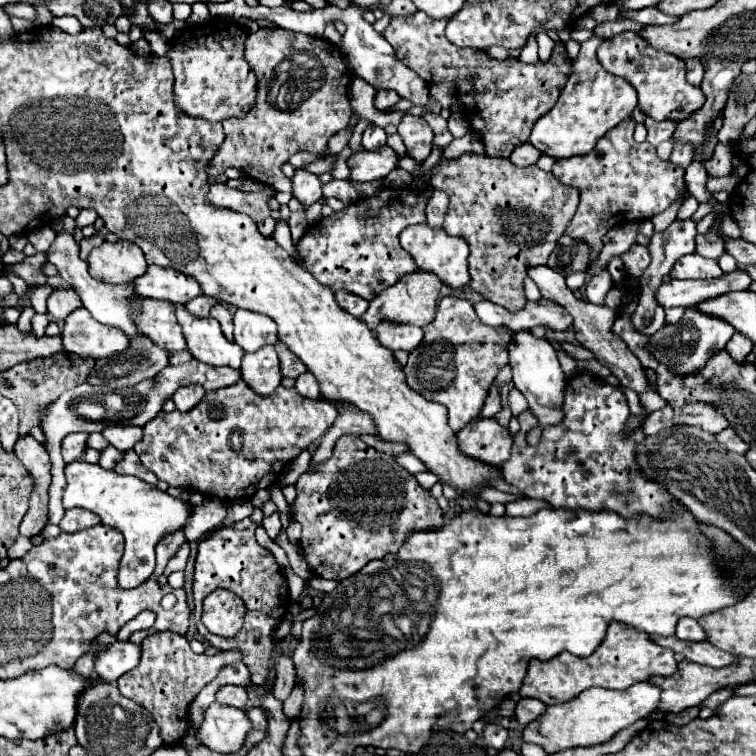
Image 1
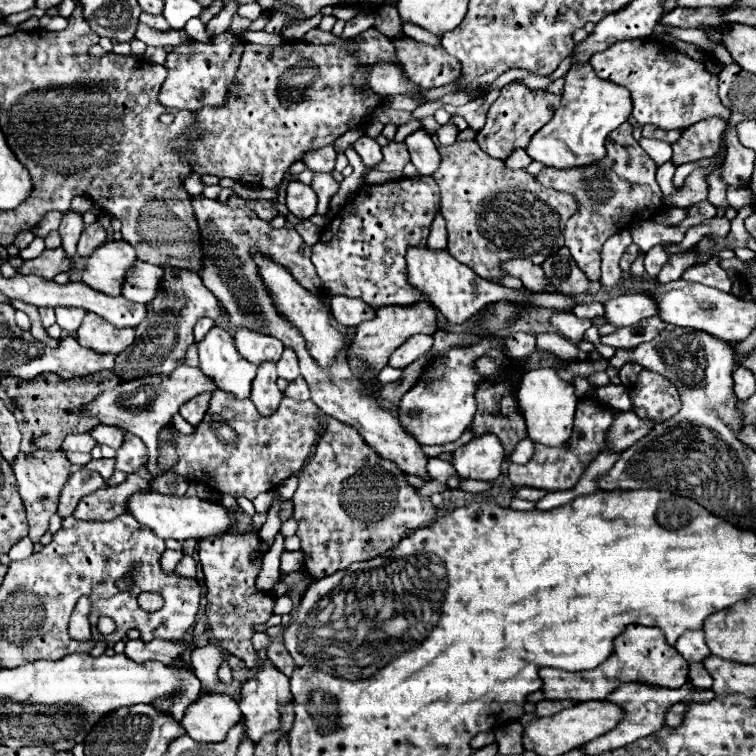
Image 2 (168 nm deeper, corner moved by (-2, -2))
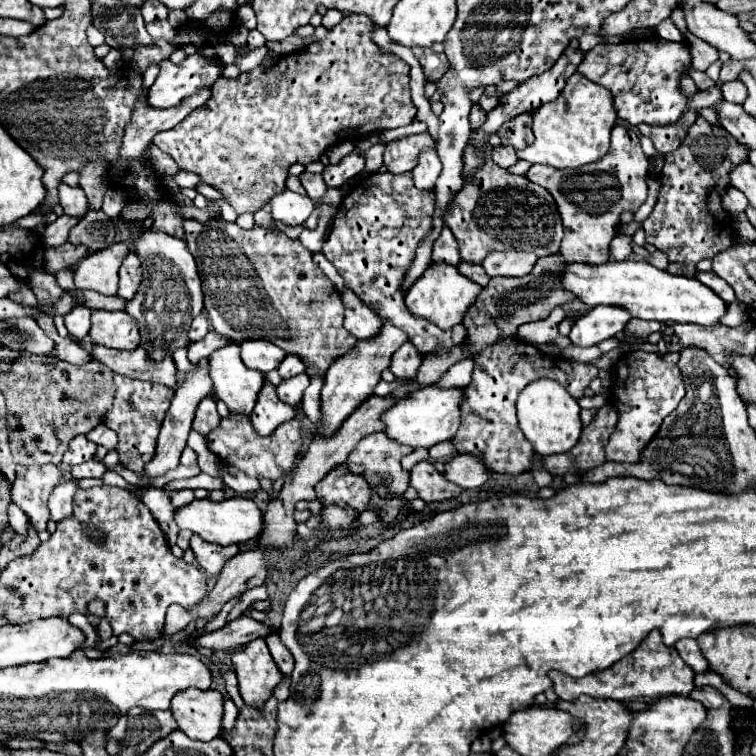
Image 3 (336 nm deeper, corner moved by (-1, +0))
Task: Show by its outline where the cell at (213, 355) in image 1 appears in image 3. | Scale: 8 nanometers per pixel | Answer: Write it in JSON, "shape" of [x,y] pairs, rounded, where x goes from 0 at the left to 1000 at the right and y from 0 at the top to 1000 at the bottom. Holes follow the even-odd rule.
{"shape":[[[313,455],[298,458],[279,468],[276,484],[276,497],[284,508],[287,526],[295,529],[308,548],[332,550],[340,524],[351,508],[351,497],[321,484]]]}

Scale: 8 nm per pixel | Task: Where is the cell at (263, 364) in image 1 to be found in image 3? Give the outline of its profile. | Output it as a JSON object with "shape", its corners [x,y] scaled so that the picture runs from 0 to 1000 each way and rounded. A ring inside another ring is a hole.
{"shape":[[[351,505],[351,511],[343,521],[343,529],[337,534],[337,542],[332,548],[335,569],[343,577],[353,577],[374,558],[382,558],[385,553],[390,553],[390,540],[369,532],[369,526],[364,521],[364,511],[358,505]]]}

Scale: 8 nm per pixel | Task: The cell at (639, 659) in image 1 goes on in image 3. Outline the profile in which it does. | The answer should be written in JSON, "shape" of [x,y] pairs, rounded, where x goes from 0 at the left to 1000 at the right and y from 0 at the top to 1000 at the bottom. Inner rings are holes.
{"shape":[[[864,833],[835,865],[829,865],[829,870],[813,876],[811,881],[806,881],[798,889],[787,889],[787,892],[779,892],[766,899],[761,899],[745,889],[734,889],[734,886],[729,886],[729,892],[726,892],[726,897],[731,899],[734,918],[742,926],[763,926],[769,918],[776,918],[784,923],[808,923],[808,926],[819,926],[819,929],[837,926],[843,921],[858,921],[858,923],[882,921],[882,918],[911,921],[914,913],[919,910],[917,894],[919,894],[917,886],[901,873],[898,862],[890,857],[890,865],[888,865],[888,857],[882,857],[877,852],[872,833]]]}

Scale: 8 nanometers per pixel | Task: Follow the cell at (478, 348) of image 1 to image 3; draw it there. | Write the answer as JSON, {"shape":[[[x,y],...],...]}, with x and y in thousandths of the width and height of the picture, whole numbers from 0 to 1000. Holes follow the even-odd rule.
{"shape":[[[565,511],[557,513],[538,526],[530,526],[504,548],[507,561],[509,561],[509,574],[528,585],[538,587],[544,593],[570,593],[581,585],[597,582],[607,566],[607,529],[612,526],[612,516],[599,513],[599,516],[586,516],[578,511]]]}

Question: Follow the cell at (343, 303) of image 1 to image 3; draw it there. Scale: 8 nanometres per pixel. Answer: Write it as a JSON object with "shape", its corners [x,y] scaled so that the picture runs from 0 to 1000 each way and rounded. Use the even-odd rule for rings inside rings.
{"shape":[[[462,381],[454,384],[451,397],[456,405],[456,431],[472,450],[493,447],[496,442],[501,442],[507,423],[493,410],[488,410],[488,405],[483,405]]]}

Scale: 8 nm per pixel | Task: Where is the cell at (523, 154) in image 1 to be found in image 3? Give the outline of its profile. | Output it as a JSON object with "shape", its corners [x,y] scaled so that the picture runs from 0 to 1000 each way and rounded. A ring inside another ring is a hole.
{"shape":[[[655,193],[649,201],[649,209],[655,212],[655,217],[660,217],[663,222],[673,222],[684,214],[681,206],[681,196],[679,193]]]}

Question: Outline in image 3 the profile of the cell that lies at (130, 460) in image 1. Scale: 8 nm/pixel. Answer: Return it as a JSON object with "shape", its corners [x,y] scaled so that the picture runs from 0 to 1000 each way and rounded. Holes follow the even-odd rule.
{"shape":[[[157,495],[149,497],[149,505],[152,505],[152,526],[149,526],[147,542],[139,545],[136,558],[147,569],[152,569],[157,577],[157,587],[155,587],[157,611],[176,624],[189,627],[189,614],[194,614],[205,601],[205,585],[210,577],[210,566],[226,534],[226,526],[231,524],[231,516],[213,511],[213,508],[176,503],[176,500],[157,497]]]}

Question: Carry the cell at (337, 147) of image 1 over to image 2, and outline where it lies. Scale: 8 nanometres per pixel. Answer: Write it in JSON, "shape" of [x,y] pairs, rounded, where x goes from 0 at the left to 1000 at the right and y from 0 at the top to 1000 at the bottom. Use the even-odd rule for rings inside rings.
{"shape":[[[440,192],[407,201],[399,206],[399,213],[415,228],[435,229],[443,222],[446,201]]]}

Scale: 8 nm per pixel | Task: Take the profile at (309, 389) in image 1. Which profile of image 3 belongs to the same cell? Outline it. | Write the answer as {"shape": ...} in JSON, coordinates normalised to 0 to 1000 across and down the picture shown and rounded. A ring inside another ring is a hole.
{"shape":[[[393,495],[388,500],[380,500],[374,503],[369,511],[366,511],[366,524],[372,526],[372,532],[382,534],[382,537],[393,537],[398,532],[398,524],[401,524],[401,516],[409,511],[409,500],[406,495]]]}

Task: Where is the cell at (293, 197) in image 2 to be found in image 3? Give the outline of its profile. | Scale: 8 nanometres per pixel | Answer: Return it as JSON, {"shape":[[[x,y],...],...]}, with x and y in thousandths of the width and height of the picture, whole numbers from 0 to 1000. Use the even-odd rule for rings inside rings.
{"shape":[[[374,251],[364,262],[358,262],[358,288],[377,299],[401,296],[414,280],[414,275],[417,267],[411,267],[411,262],[390,257],[385,251]]]}

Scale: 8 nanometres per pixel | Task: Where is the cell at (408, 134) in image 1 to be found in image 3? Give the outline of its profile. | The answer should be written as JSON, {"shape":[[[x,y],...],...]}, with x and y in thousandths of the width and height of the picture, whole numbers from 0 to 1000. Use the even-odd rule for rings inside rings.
{"shape":[[[562,198],[554,206],[554,217],[546,225],[546,238],[554,251],[573,251],[575,241],[583,230],[583,214],[578,209],[575,198]]]}

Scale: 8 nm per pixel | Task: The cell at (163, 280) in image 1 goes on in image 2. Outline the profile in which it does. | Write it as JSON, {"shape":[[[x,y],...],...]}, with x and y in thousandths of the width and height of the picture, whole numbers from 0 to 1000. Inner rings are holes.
{"shape":[[[180,347],[177,360],[169,362],[164,381],[161,381],[161,392],[175,397],[175,399],[201,399],[206,394],[206,386],[214,378],[214,360],[212,352],[201,352],[193,347]]]}

